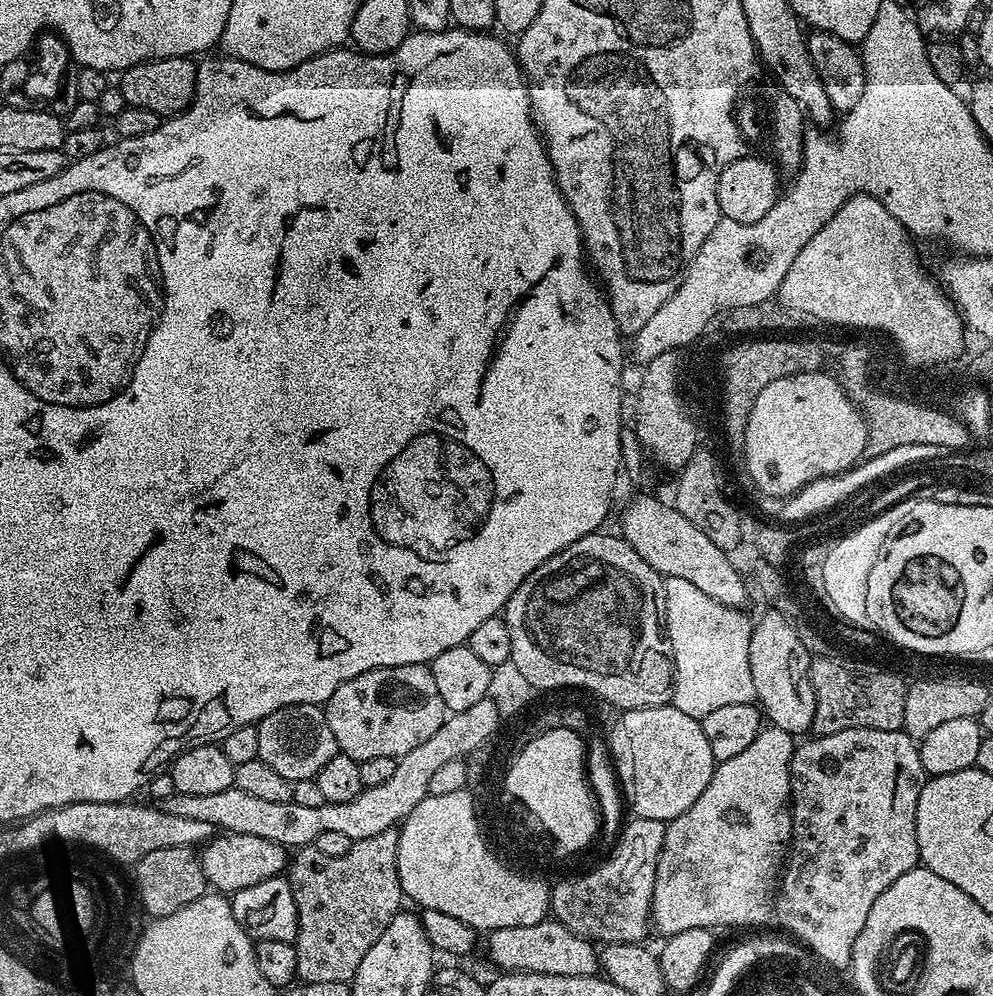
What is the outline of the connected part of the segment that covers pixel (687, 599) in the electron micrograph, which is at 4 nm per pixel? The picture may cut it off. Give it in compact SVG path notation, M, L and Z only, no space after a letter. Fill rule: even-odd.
M667 577L664 582L664 607L662 624L666 629L666 639L672 653L672 699L670 703L682 714L690 714L703 718L710 710L718 710L722 706L738 706L750 704L756 700L754 682L750 678L750 634L752 624L743 616L740 608L728 608L725 604L714 602L694 582L686 582L686 578Z

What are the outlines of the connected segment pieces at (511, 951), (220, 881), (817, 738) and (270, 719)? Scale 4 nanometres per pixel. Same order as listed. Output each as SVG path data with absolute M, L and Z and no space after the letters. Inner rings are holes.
M554 918L543 920L534 926L493 928L487 936L488 956L504 972L594 976L601 971L597 945L568 931Z
M227 831L213 835L212 839L203 845L199 857L200 869L203 870L205 878L220 894L237 892L246 886L254 886L254 882L266 882L266 878L281 875L290 863L290 852L287 847L266 838L254 837L252 834Z
M839 728L837 732L831 732L825 736L816 734L811 738L813 740L808 740L805 744L797 743L796 752L790 762L792 849L787 853L786 863L782 869L778 895L774 901L774 916L777 921L780 919L781 926L786 930L785 933L795 937L808 952L816 948L812 953L813 956L820 954L827 956L828 960L832 960L835 968L838 969L846 966L852 937L856 935L856 932L862 930L862 926L866 926L866 918L870 915L870 906L874 906L878 894L882 894L882 890L886 890L886 886L898 882L898 878L902 878L902 874L906 874L911 868L920 864L920 851L916 837L916 811L918 810L918 794L922 794L926 773L922 766L917 741L903 730L895 732L894 730L870 730L869 728Z
M291 704L266 714L256 724L258 730L258 759L278 770L287 780L314 780L316 775L338 754L336 739L326 722L323 707L318 704Z

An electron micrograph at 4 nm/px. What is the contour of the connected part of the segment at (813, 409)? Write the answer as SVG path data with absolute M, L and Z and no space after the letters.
M815 370L813 372L799 372L793 376L783 376L774 382L770 382L754 398L754 406L748 415L745 430L745 444L742 453L742 461L745 464L745 471L748 472L749 481L754 485L756 483L757 493L765 497L791 498L800 492L808 483L821 479L823 476L836 476L852 468L864 456L864 447L867 442L867 422L860 411L850 402L850 398L842 390L842 386L835 378L835 375L824 373L824 370Z

